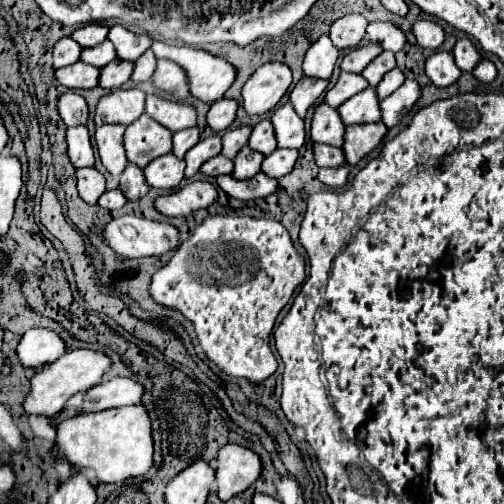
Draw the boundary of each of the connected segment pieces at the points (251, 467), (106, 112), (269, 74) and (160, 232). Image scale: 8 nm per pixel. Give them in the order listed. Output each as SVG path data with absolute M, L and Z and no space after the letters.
M225 445L217 455L215 491L221 501L227 501L249 489L261 475L261 457L241 445Z
M133 87L133 89L115 89L109 95L99 99L99 105L95 109L95 125L105 123L121 123L131 125L135 119L143 115L145 107L145 91Z
M273 61L259 67L249 81L245 83L241 95L241 103L249 115L261 115L273 109L281 97L287 93L293 81L293 73L289 65Z
M115 217L105 225L103 235L107 245L129 259L165 255L181 243L177 227L145 217Z

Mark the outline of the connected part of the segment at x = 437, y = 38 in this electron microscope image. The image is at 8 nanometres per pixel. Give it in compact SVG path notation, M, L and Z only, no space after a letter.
M433 21L413 23L413 33L417 37L417 45L427 47L427 49L439 49L445 41L445 31Z

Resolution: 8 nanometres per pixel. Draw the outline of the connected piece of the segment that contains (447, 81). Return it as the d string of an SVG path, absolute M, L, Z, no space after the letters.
M447 51L433 53L425 63L425 73L437 87L449 87L461 77L459 67L455 65L455 57Z

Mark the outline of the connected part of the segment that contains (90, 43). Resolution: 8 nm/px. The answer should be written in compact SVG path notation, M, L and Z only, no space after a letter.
M91 23L91 25L85 25L85 27L77 29L71 37L83 47L95 47L95 45L99 45L107 39L107 31L109 31L109 25Z

